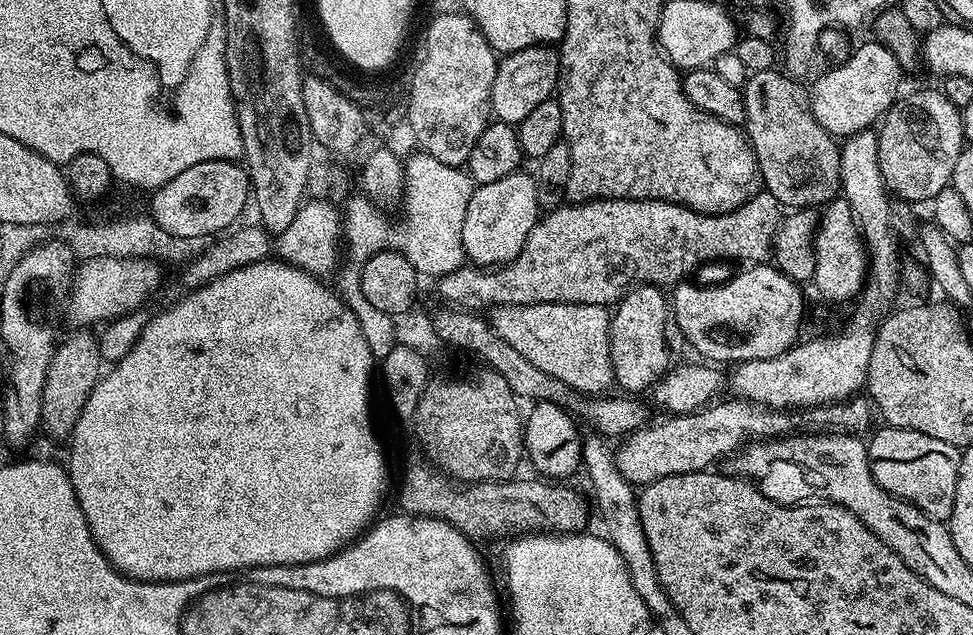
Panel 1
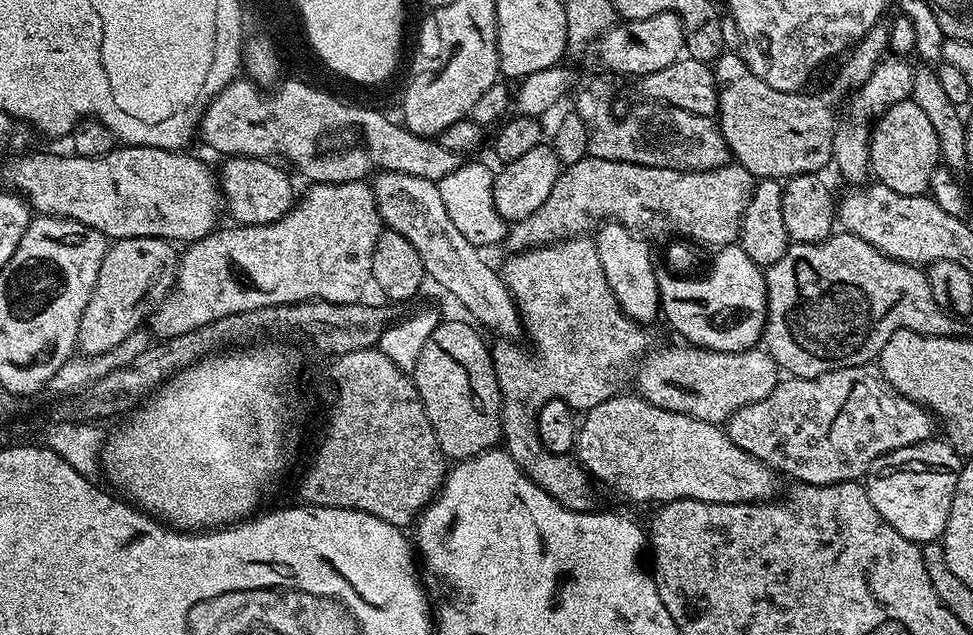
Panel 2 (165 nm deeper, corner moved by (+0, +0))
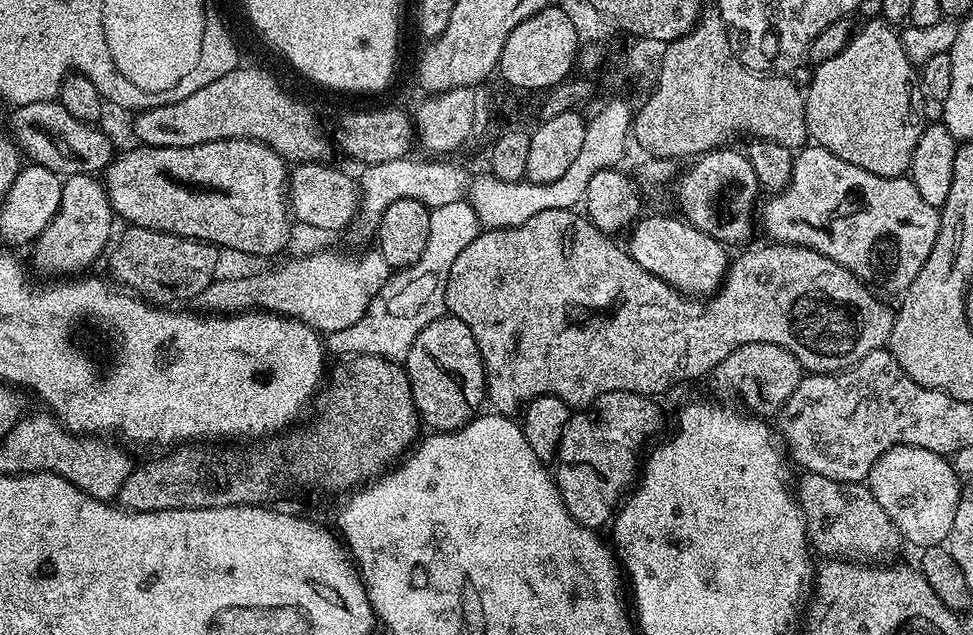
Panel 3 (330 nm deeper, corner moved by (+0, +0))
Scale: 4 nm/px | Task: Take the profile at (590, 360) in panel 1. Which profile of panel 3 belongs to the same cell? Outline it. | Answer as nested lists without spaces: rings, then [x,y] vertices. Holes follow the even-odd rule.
[[[773,344],[742,346],[731,352],[710,373],[710,380],[713,380],[722,391],[733,392],[741,400],[739,403],[749,413],[761,418],[775,417],[779,413],[780,407],[790,398],[790,394],[794,394],[801,378],[802,369],[798,358],[794,358],[794,354],[790,354],[790,350]]]

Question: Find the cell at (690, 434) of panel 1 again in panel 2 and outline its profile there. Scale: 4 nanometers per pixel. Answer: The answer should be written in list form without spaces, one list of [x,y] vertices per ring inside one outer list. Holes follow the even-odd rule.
[[[870,363],[827,372],[813,380],[781,379],[776,388],[770,390],[770,394],[766,394],[766,398],[762,398],[750,406],[742,406],[742,410],[735,412],[726,421],[726,431],[730,442],[734,442],[734,446],[740,446],[742,450],[746,450],[746,454],[758,458],[758,462],[770,466],[777,474],[783,474],[785,477],[787,477],[786,475],[793,476],[793,481],[801,484],[837,484],[843,480],[859,481],[861,478],[867,477],[868,468],[882,454],[893,452],[899,448],[905,448],[911,444],[923,444],[925,440],[933,439],[932,423],[934,423],[934,417],[927,408],[922,407],[910,398],[906,398],[900,392],[895,392],[886,382],[884,375],[880,373],[879,367],[875,363]]]

